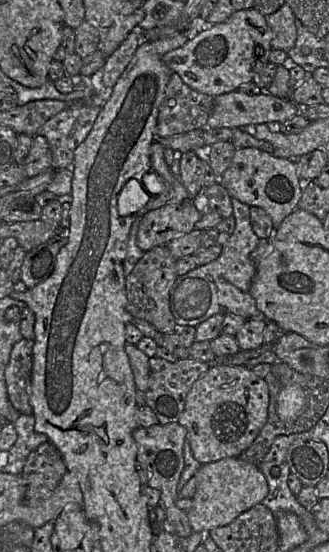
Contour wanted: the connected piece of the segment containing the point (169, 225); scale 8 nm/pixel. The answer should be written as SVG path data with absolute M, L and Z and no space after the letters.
M156 139L150 147L150 160L152 171L156 172L159 177L165 180L173 190L172 199L164 206L151 210L146 213L139 224L137 233L137 245L144 252L157 246L167 245L170 241L190 233L195 229L195 224L204 213L204 206L199 200L192 199L179 178L175 177L170 167L164 160L165 147Z

